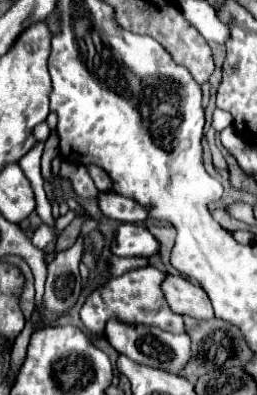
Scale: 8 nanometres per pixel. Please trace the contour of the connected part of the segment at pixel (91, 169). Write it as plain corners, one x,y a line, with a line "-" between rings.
89,164
89,166
87,166
87,172
89,172
89,176
91,176
93,182
95,182
95,186
97,186
101,192
113,188
113,180
111,180
111,176
109,176
103,168
99,168
99,166
95,166
95,164

